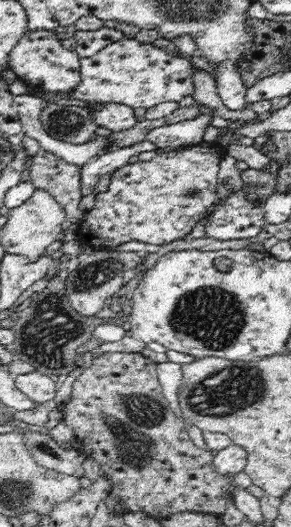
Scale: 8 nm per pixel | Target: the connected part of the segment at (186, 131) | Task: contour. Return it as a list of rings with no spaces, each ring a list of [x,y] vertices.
[[[197,115],[191,120],[155,128],[148,132],[145,140],[153,143],[156,148],[197,145],[202,142],[203,133],[212,118],[211,115]]]

